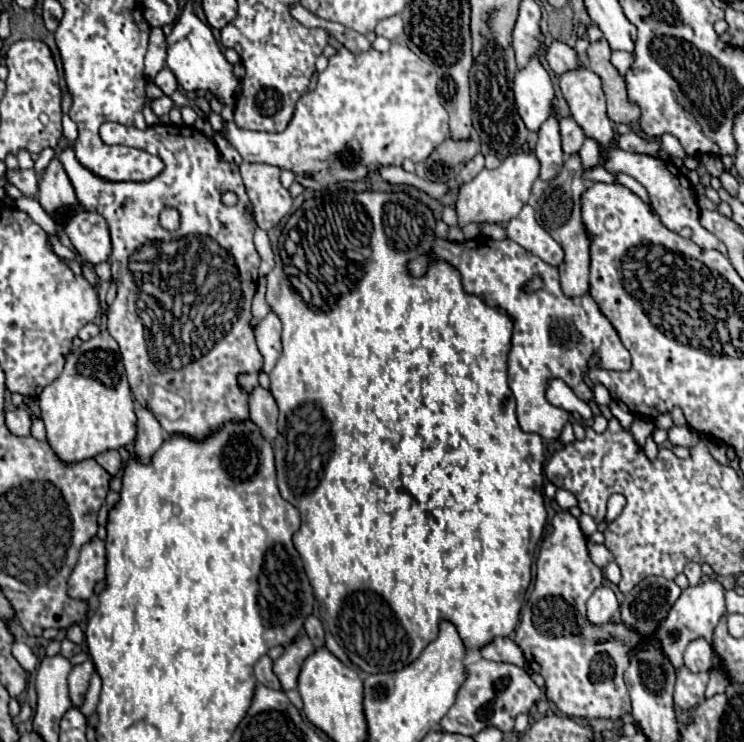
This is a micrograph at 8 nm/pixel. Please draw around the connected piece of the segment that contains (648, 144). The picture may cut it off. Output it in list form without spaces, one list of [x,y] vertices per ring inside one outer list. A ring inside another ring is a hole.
[[[628,132],[628,134],[622,134],[622,136],[616,138],[616,148],[624,150],[624,152],[642,152],[642,154],[652,154],[654,156],[660,148],[660,142],[642,138],[634,132]]]

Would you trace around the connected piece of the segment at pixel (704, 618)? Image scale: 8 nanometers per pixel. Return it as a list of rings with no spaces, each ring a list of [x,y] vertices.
[[[704,580],[698,586],[688,586],[686,590],[682,590],[680,598],[670,608],[668,618],[658,628],[658,638],[662,642],[662,650],[666,652],[666,656],[674,664],[674,668],[682,666],[682,654],[684,654],[688,642],[694,638],[700,638],[700,636],[706,640],[712,640],[712,632],[714,632],[718,620],[726,615],[725,591],[718,580]]]

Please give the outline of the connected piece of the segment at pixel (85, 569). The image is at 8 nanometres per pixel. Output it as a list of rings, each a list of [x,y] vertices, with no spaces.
[[[100,538],[84,544],[80,550],[78,564],[68,580],[68,596],[76,600],[86,600],[94,594],[94,586],[106,578],[106,550]]]

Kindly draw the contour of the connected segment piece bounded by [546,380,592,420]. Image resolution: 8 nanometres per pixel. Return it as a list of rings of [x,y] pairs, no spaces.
[[[550,380],[546,388],[546,400],[566,412],[578,412],[584,420],[592,418],[592,410],[588,404],[584,404],[562,380]]]

